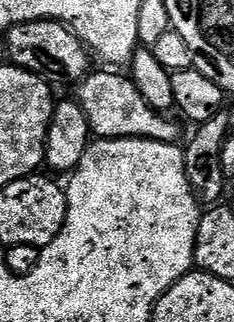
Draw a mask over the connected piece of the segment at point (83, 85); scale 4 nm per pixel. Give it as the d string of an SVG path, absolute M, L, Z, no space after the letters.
M105 71L109 73L90 72L89 76L82 77L76 86L77 94L75 100L78 105L83 107L83 111L89 120L89 128L92 136L97 139L108 139L110 141L120 141L123 137L142 137L148 141L162 141L168 145L180 142L181 129L172 121L172 116L155 111L155 107L151 107L151 103L147 103L147 99L143 99L143 95L139 95L139 91L135 87L135 83L121 71Z

